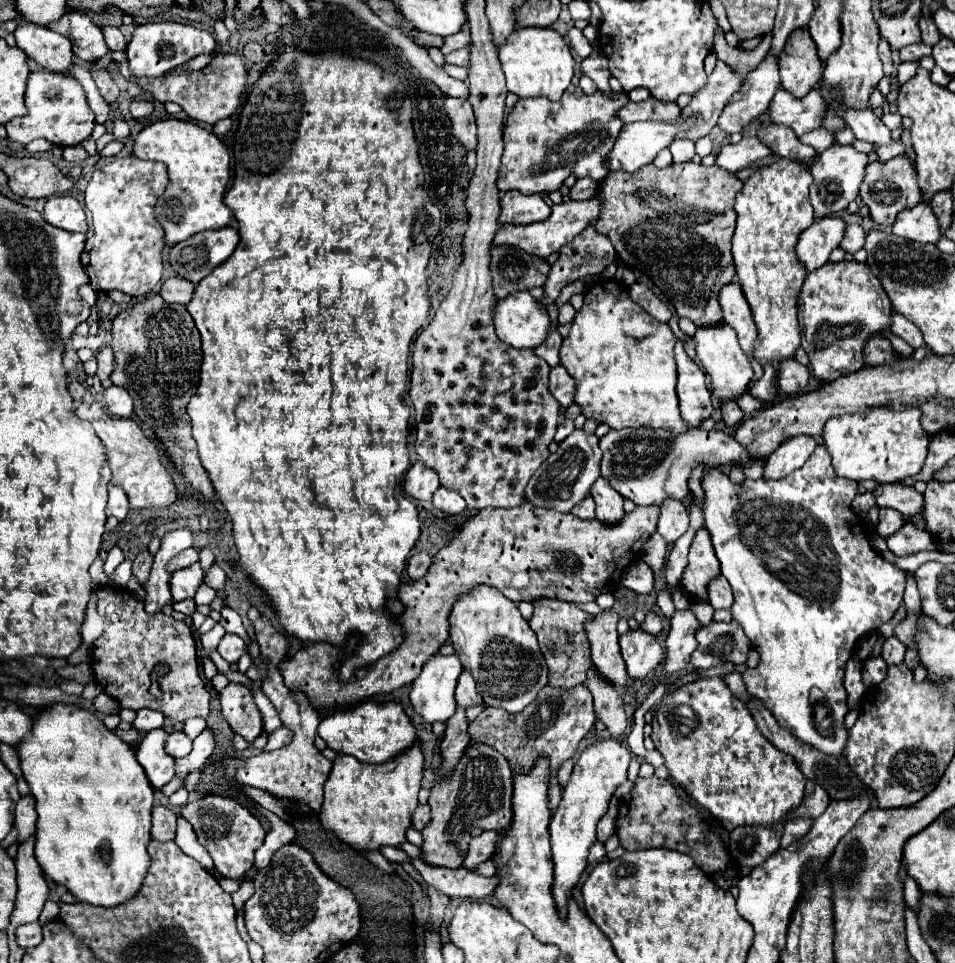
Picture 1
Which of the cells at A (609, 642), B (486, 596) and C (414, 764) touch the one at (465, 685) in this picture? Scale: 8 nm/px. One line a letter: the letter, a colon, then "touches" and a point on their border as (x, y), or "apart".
A: apart
B: touches (475, 684)
C: apart

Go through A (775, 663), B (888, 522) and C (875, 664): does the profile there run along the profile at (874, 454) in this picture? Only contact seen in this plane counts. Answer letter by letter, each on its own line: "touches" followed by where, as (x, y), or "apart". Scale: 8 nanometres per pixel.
A: touches (833, 467)
B: apart
C: apart

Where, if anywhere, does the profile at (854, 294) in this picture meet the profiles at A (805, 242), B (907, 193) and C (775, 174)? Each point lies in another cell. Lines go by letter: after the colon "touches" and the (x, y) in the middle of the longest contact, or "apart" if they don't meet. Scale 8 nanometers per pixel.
A: touches (818, 268)
B: apart
C: touches (797, 311)

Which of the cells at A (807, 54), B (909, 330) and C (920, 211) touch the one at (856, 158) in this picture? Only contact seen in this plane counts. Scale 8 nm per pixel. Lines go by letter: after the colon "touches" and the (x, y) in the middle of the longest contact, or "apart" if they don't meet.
A: apart
B: apart
C: apart

